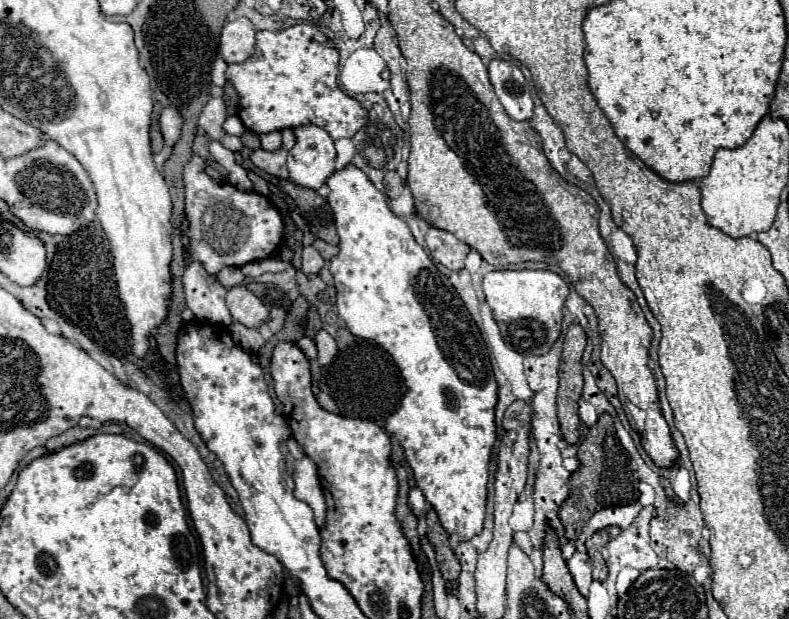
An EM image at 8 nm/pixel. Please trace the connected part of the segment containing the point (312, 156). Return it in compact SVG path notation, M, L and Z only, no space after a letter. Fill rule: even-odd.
M319 126L295 128L297 144L289 150L287 168L295 184L319 190L325 178L335 172L335 144Z

